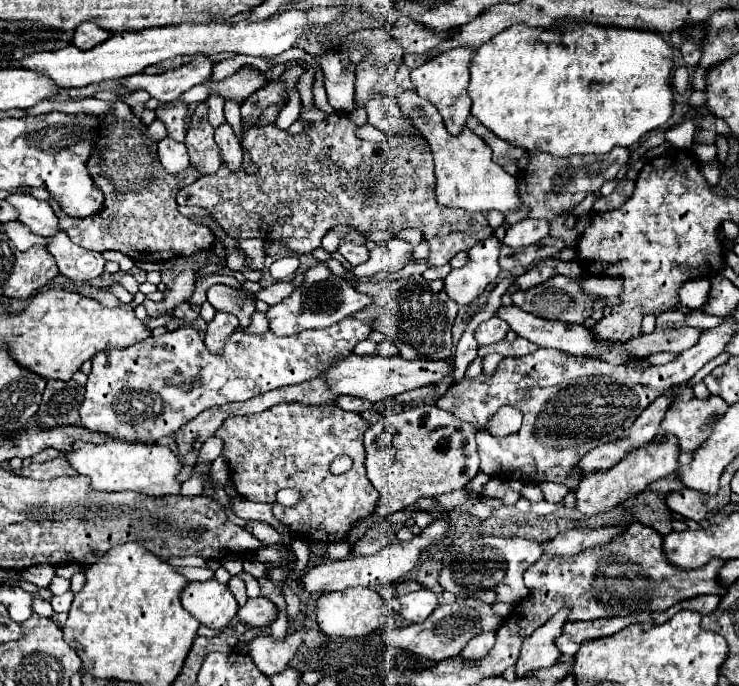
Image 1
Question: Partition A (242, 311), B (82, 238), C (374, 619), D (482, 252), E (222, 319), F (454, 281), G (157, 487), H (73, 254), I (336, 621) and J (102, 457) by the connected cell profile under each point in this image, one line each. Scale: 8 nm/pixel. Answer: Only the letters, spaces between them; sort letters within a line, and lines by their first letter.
A
B
C I
D F
E
G J
H

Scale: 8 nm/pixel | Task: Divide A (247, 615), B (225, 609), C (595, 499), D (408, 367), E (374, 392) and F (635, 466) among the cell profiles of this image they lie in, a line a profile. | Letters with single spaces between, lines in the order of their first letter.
A
B
C F
D E

